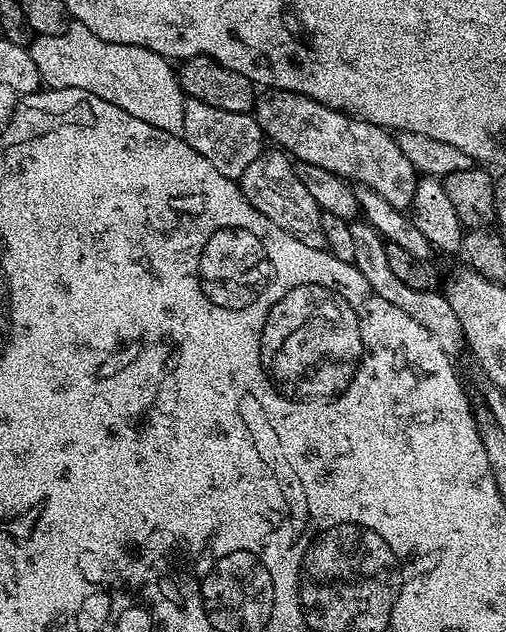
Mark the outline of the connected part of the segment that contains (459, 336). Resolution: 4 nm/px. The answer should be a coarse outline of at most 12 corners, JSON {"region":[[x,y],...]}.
{"region":[[351,223],[353,263],[379,298],[415,318],[448,356],[466,347],[444,294],[411,290],[386,241]]}

